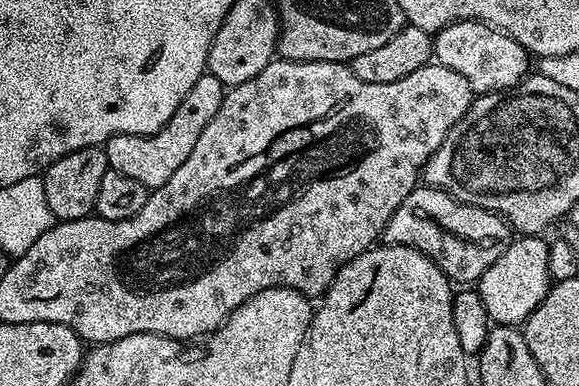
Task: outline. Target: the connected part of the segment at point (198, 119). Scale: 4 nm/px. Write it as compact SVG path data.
M204 74L196 78L192 90L184 94L184 102L176 106L176 114L172 114L172 118L168 118L168 122L160 126L160 130L156 130L151 136L116 134L108 138L104 147L110 171L124 174L151 190L164 186L164 182L168 182L168 178L172 178L172 174L176 174L176 170L184 166L184 161L188 154L192 154L200 134L204 134L204 126L208 126L208 122L216 118L216 110L220 110L220 102L224 102L227 91L227 85L222 84L220 78Z

